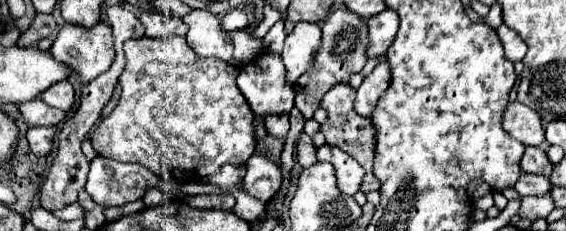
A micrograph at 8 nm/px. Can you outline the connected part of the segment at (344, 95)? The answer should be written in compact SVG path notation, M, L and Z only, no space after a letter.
M339 83L335 87L331 87L331 91L325 93L321 107L329 113L329 119L321 125L321 133L327 139L327 145L335 145L339 149L343 149L345 153L349 153L353 159L357 159L363 169L365 169L365 177L363 177L363 185L361 191L369 193L369 191L377 191L379 183L377 177L373 173L373 157L375 157L375 127L371 123L371 119L361 117L353 111L353 101L355 101L355 89L347 83Z

